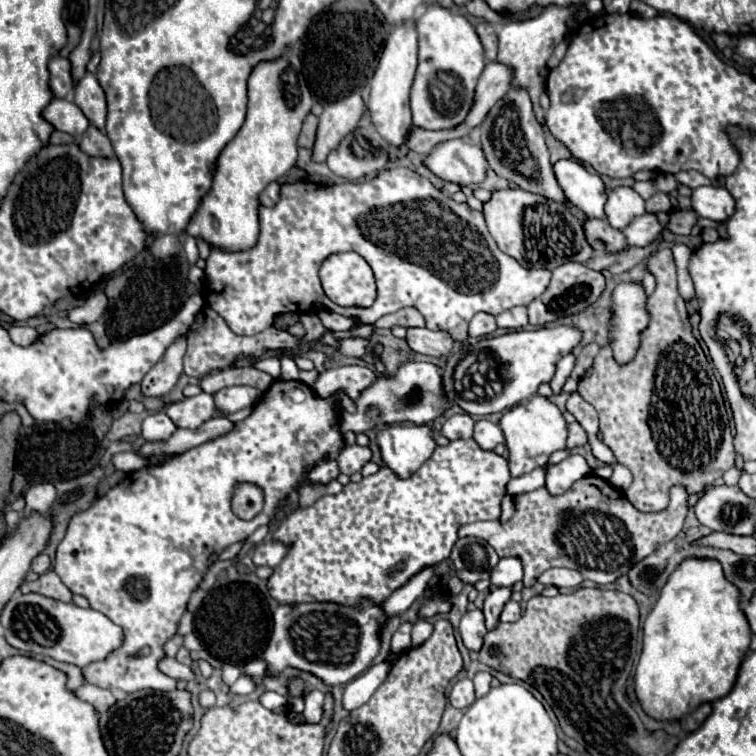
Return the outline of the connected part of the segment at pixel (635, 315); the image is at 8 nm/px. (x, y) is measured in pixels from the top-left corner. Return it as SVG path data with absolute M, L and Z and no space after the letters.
M619 284L613 292L613 312L609 320L609 340L613 358L619 364L629 362L639 346L639 334L647 326L645 292L641 284Z

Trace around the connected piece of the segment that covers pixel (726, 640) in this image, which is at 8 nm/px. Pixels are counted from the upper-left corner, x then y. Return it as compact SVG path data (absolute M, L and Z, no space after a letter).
M683 560L671 574L643 628L643 652L635 670L635 694L653 720L681 720L703 702L715 702L735 686L739 664L749 652L751 630L739 608L739 590L725 580L717 560Z

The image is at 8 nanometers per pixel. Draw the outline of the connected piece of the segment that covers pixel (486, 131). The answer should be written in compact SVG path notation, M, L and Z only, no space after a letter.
M509 88L509 92L503 96L503 100L499 100L491 108L487 120L479 126L479 140L483 146L485 158L487 158L489 166L495 170L495 174L517 184L519 188L523 188L527 192L541 194L545 198L551 198L551 200L567 206L567 198L565 198L563 190L559 188L555 174L553 174L553 166L549 162L549 150L545 144L543 128L535 120L531 98L525 90Z

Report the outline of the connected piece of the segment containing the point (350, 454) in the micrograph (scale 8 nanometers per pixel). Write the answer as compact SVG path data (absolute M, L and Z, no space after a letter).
M345 446L339 454L339 468L343 474L353 476L357 472L361 472L361 468L371 460L371 450L365 446Z

